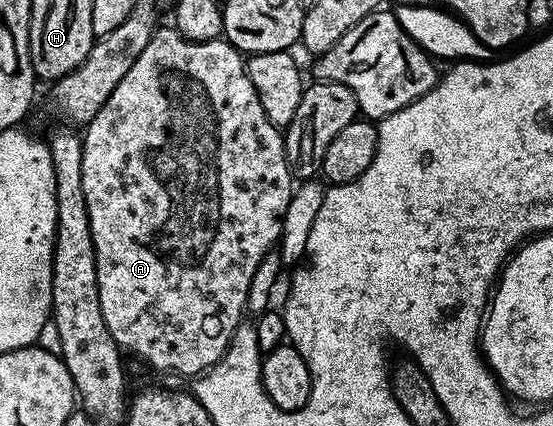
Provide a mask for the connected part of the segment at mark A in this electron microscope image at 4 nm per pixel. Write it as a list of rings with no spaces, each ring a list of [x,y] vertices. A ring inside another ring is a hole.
[[[160,25],[154,36],[145,44],[145,52],[137,56],[133,68],[125,72],[121,84],[113,88],[113,94],[101,112],[86,123],[82,131],[83,155],[81,156],[81,188],[85,192],[85,204],[89,212],[89,228],[95,249],[97,268],[97,292],[101,300],[101,316],[118,344],[120,351],[136,354],[155,370],[168,370],[171,374],[198,376],[210,370],[221,360],[230,346],[235,329],[244,321],[246,298],[253,274],[262,258],[278,243],[283,230],[283,213],[289,208],[293,175],[287,166],[287,148],[280,127],[273,125],[258,100],[257,90],[247,75],[244,55],[222,37],[208,42],[191,42],[175,29],[174,25]]]

